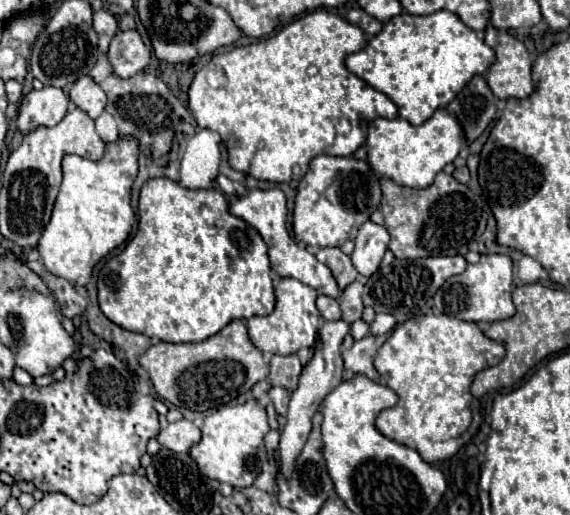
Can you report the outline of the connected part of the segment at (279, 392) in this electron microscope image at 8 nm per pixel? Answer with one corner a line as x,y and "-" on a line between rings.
274,386
274,388
270,390
270,398
272,398
274,406
276,406
276,412
278,412
278,414
282,414
282,410
284,410
284,406
282,406
282,400
284,400
284,402
288,402
288,400
286,400
286,398
288,398
288,392
286,392
284,388
278,388
278,386

